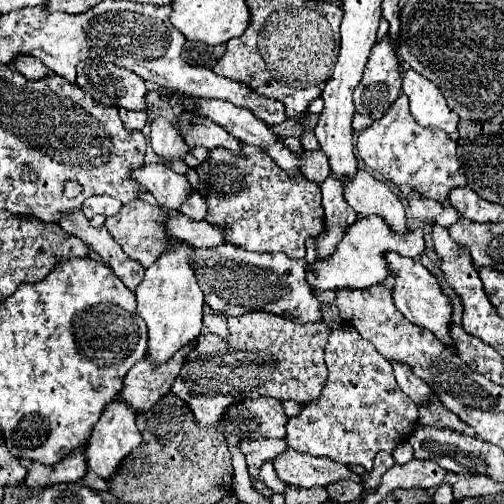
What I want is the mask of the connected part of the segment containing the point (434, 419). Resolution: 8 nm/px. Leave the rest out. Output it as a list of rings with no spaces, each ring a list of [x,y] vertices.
[[[433,397],[433,405],[429,405],[429,409],[421,409],[419,411],[419,425],[429,425],[429,427],[437,427],[437,429],[451,429],[463,435],[473,435],[473,429],[469,429],[469,425],[465,425],[457,415],[449,413],[441,401],[437,401],[437,397]]]

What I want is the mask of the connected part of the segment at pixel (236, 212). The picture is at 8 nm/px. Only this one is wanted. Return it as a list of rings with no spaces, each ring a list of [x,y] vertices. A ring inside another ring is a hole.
[[[243,147],[245,157],[237,157],[227,149],[211,151],[209,161],[197,167],[199,175],[199,193],[205,197],[209,205],[209,213],[205,217],[207,223],[217,225],[223,231],[227,243],[233,243],[241,249],[255,253],[285,253],[289,259],[305,257],[305,241],[309,237],[317,237],[323,225],[323,207],[321,207],[321,189],[303,177],[285,177],[285,171],[277,167],[271,157],[265,157],[257,147]]]

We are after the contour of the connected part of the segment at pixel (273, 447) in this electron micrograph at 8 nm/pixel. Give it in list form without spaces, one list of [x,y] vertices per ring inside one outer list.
[[[245,439],[245,441],[241,441],[241,449],[243,449],[245,459],[247,459],[251,483],[265,497],[271,497],[271,491],[257,479],[259,467],[263,465],[263,461],[275,459],[279,453],[283,453],[283,447],[287,447],[285,439],[259,439],[259,441],[247,441]]]

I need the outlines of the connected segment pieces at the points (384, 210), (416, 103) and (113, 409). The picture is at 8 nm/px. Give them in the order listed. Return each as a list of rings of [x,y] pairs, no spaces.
[[[357,169],[353,177],[343,177],[343,197],[357,211],[359,217],[379,215],[393,225],[405,229],[405,209],[389,185],[375,179],[369,171]]]
[[[413,69],[403,73],[403,93],[409,97],[411,115],[423,127],[437,127],[443,129],[447,135],[457,131],[459,117],[453,113],[437,89],[437,85]]]
[[[117,399],[111,401],[105,409],[101,419],[97,421],[97,425],[93,427],[93,433],[89,437],[87,443],[87,463],[89,467],[103,479],[113,479],[113,475],[117,473],[121,461],[131,453],[131,449],[135,449],[141,443],[141,435],[137,433],[137,425],[135,425],[135,417],[133,411],[127,409],[127,405],[121,405]]]

